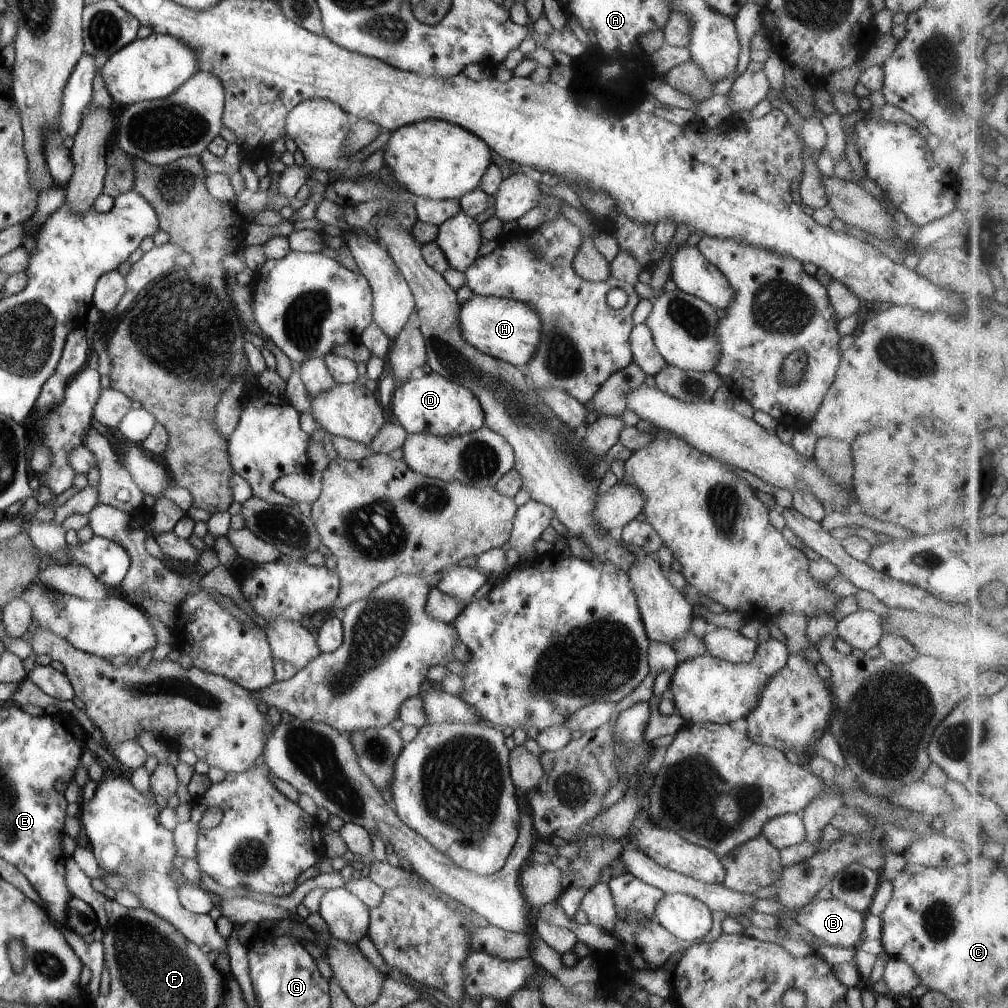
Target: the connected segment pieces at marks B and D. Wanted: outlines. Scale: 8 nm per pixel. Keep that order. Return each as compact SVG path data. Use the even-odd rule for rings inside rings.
M814 899L799 908L793 919L822 944L856 949L863 939L865 914L836 899Z
M434 372L412 378L403 385L398 384L394 396L391 397L392 414L396 416L397 423L401 424L408 434L424 433L455 437L486 426L481 404L474 393Z

